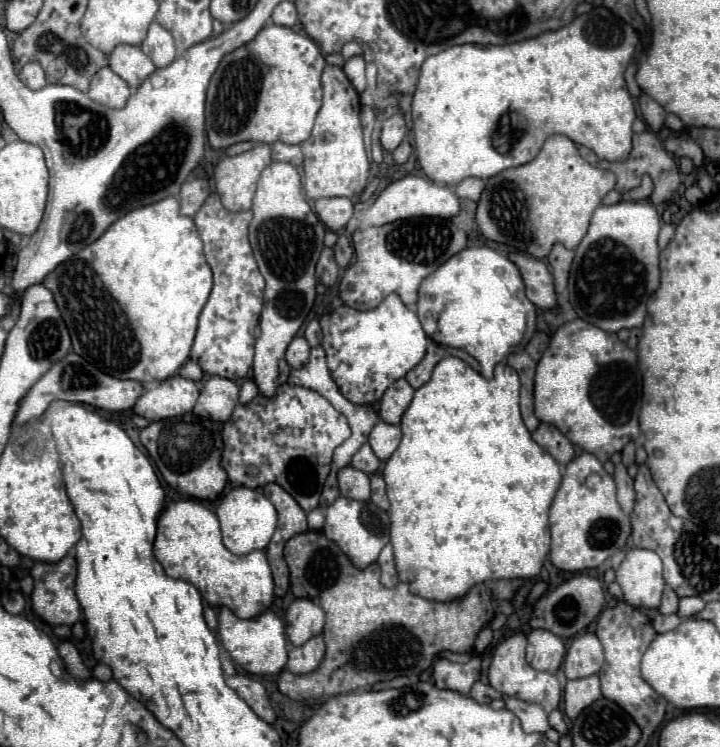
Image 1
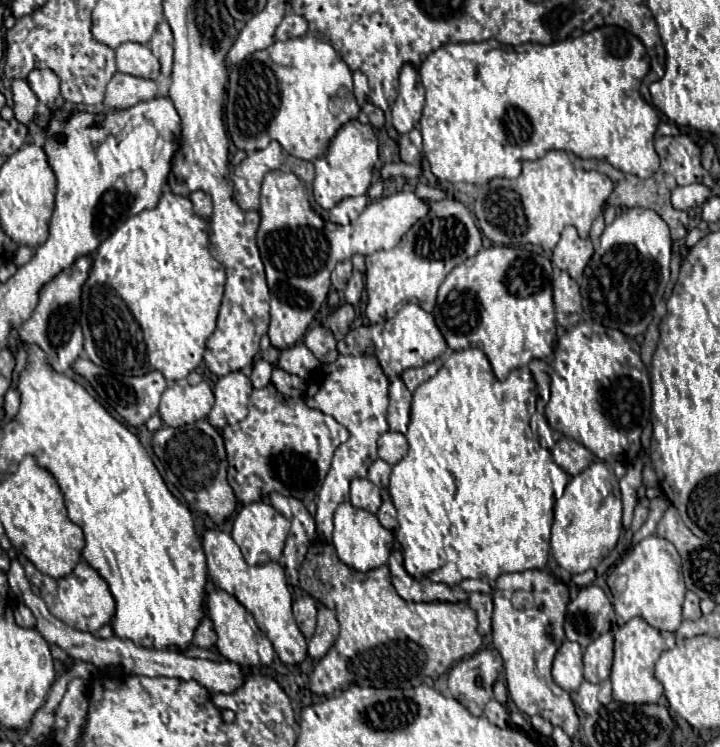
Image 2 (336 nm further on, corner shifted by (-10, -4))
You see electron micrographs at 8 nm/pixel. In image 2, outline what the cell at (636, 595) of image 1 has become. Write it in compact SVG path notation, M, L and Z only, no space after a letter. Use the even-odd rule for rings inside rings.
M649 536L641 540L633 552L623 560L621 566L609 576L609 588L613 592L613 606L617 614L617 624L625 624L627 620L639 616L647 620L653 628L661 632L675 632L681 624L681 604L685 598L685 584L679 566L679 554L675 546L659 536ZM617 576L625 576L625 588L617 590L615 580Z

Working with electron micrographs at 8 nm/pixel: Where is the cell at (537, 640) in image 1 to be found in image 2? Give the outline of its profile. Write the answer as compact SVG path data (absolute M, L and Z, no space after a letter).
M565 642L553 660L553 680L567 692L575 692L583 682L583 652L579 644Z

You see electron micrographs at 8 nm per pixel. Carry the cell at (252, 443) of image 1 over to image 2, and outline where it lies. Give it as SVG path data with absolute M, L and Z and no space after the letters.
M273 384L253 390L247 418L233 428L223 428L229 484L243 504L263 500L271 492L293 496L309 504L319 496L319 488L331 470L335 448L347 442L347 436L347 428L333 416L307 408L303 398L285 398Z

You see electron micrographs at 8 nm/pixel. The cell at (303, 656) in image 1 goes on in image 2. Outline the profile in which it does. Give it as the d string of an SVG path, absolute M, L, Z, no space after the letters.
M319 606L317 630L309 640L309 658L313 660L313 664L317 664L327 654L327 650L335 644L337 636L339 636L339 622L335 618L335 612L325 606Z

